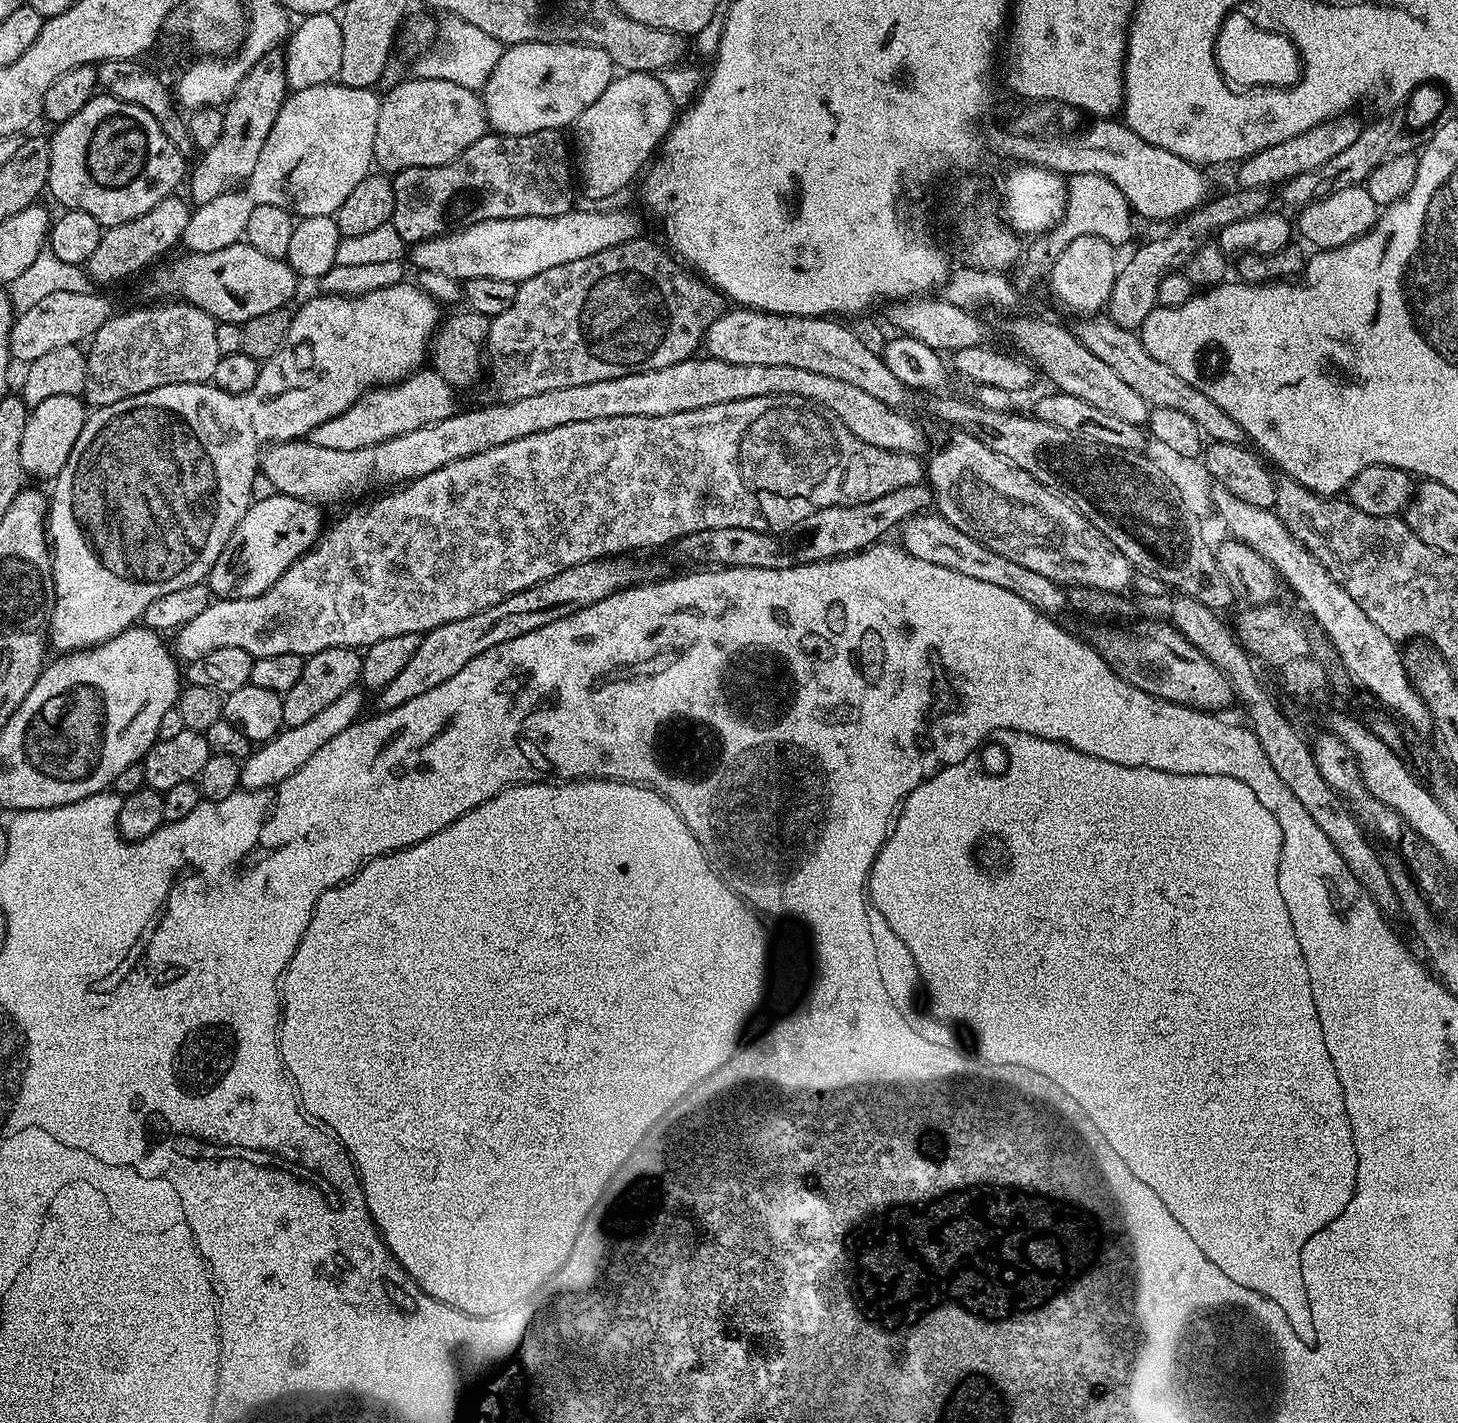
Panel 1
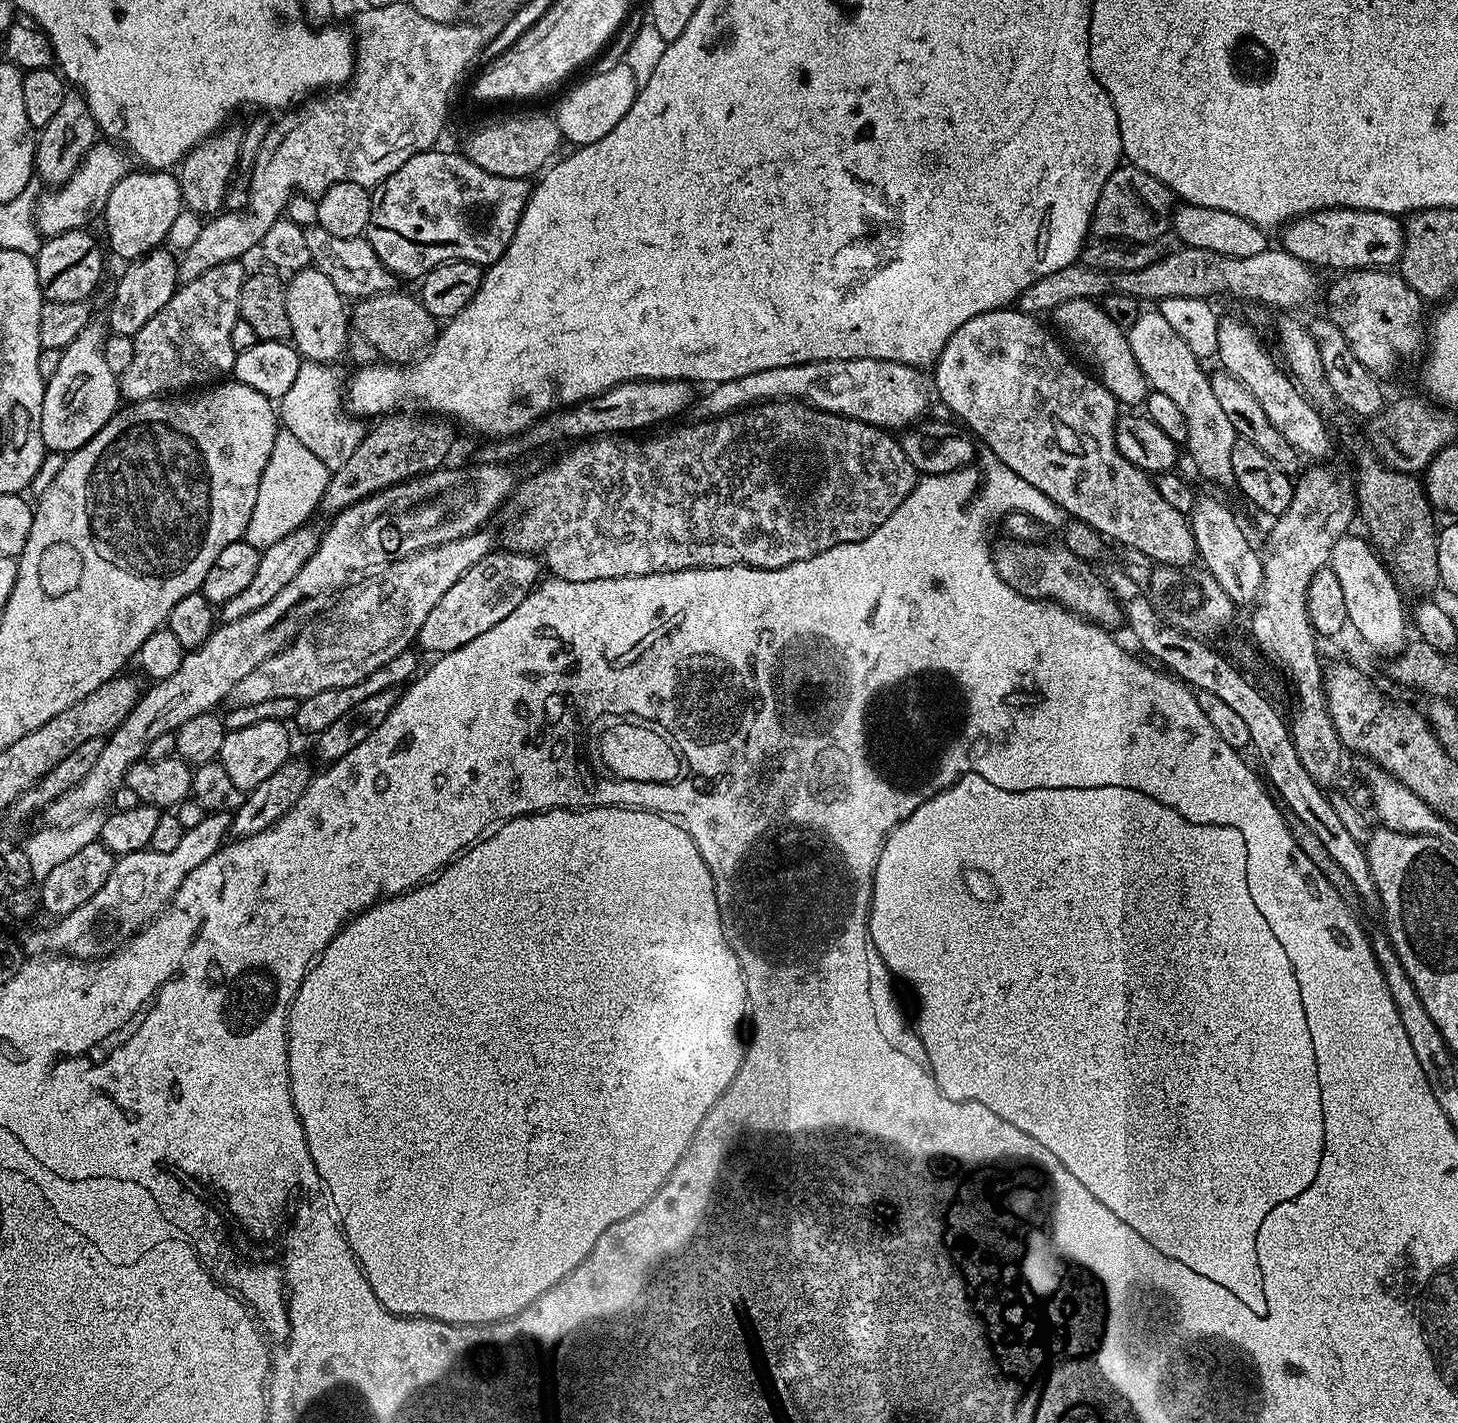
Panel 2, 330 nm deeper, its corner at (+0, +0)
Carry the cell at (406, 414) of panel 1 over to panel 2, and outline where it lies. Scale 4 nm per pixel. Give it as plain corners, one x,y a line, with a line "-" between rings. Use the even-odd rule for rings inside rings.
310,360
301,363
294,386
290,386
278,401
278,420
282,428
294,434
331,470
347,462
366,435
366,428
359,424
361,421
346,411
345,384
346,380
340,377
336,366

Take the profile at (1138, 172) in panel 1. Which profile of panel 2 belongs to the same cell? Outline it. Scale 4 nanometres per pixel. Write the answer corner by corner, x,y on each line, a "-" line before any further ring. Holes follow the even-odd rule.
1321,208
1289,221
1281,234
1284,251
1306,264
1334,268
1336,272
1395,265
1404,248
1404,227
1399,217
1361,208

